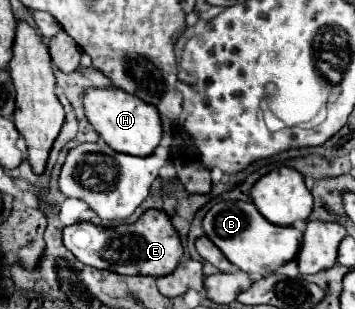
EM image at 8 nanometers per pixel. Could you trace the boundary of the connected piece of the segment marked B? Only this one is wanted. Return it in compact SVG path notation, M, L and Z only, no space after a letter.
M218 202L208 210L202 224L206 236L222 250L222 254L248 274L272 274L278 266L296 258L302 242L300 230L272 226L252 202Z

